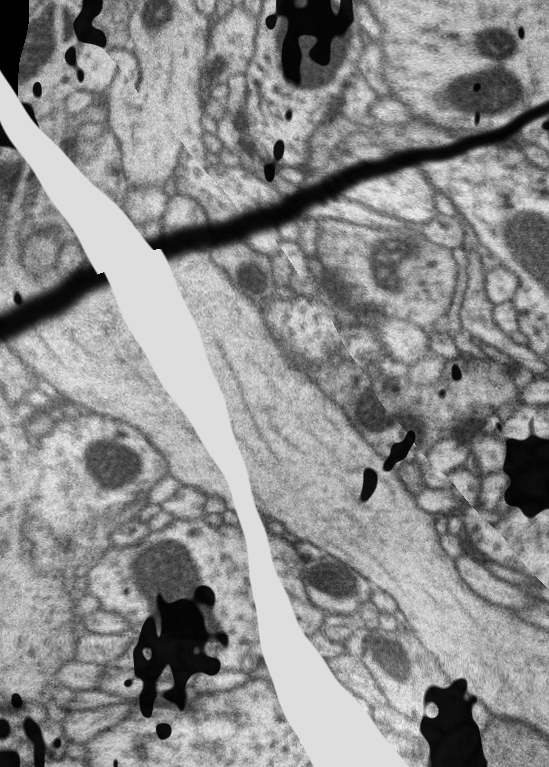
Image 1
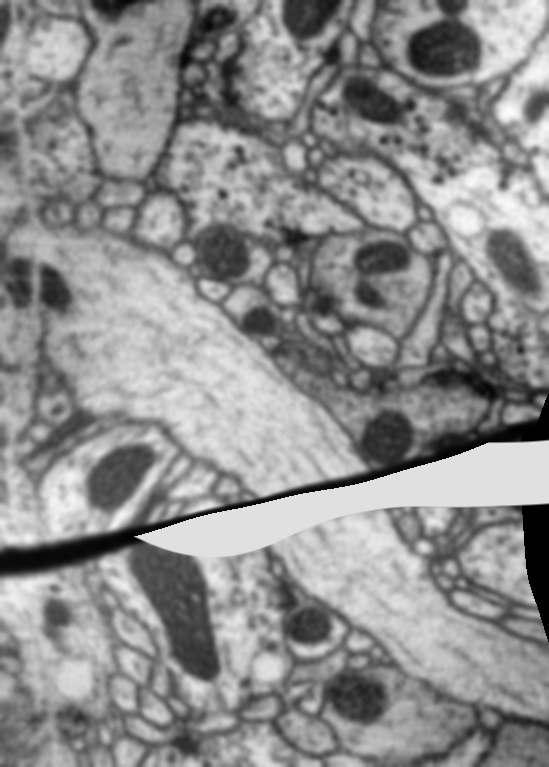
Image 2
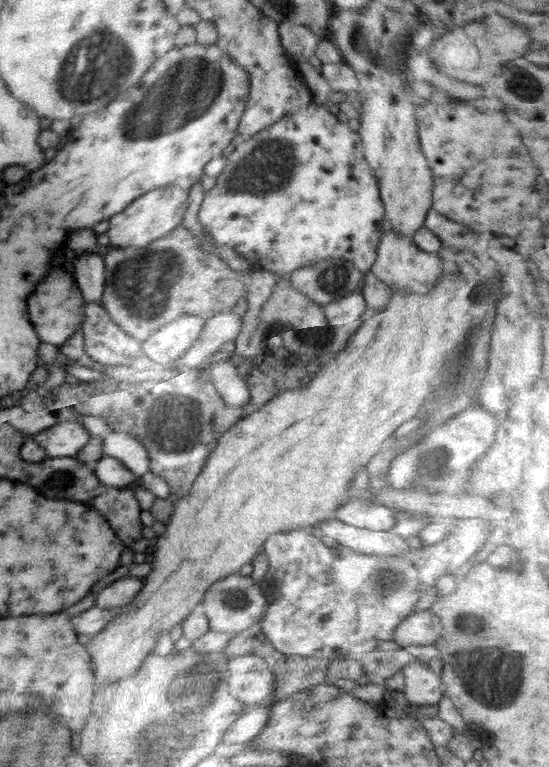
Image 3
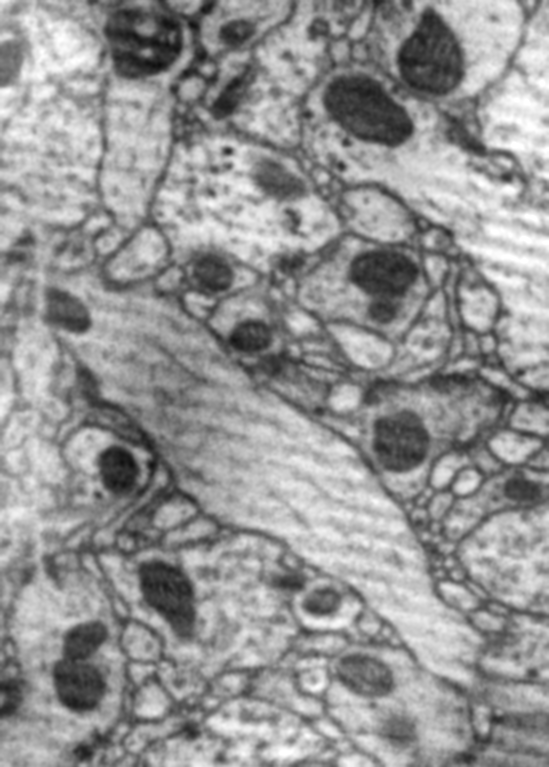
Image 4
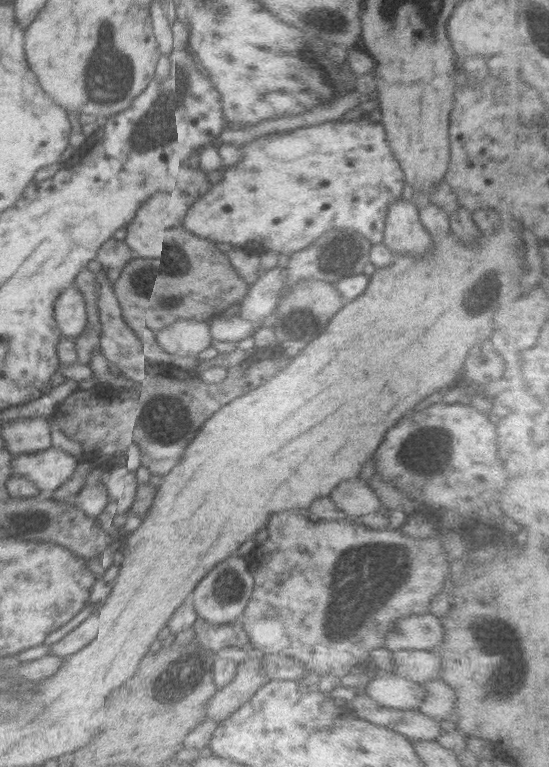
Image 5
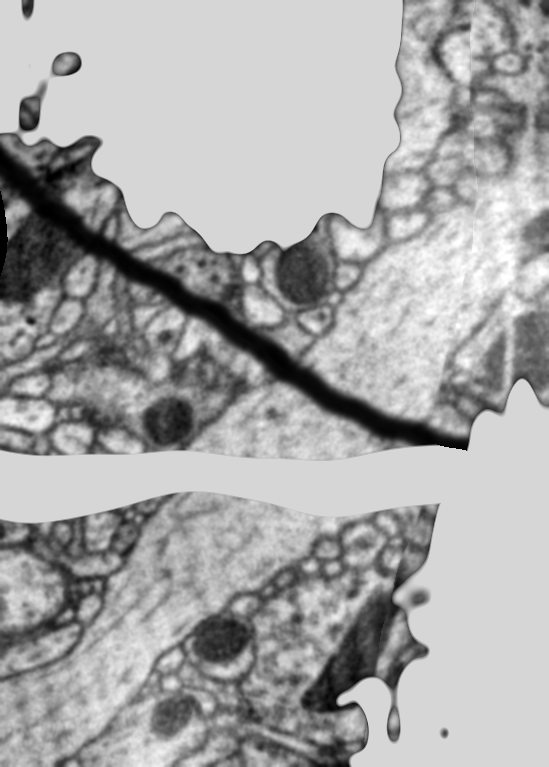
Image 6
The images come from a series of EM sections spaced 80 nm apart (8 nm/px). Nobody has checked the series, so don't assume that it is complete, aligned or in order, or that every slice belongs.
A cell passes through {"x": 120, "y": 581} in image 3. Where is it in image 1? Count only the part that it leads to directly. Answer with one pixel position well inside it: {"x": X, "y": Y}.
{"x": 482, "y": 581}

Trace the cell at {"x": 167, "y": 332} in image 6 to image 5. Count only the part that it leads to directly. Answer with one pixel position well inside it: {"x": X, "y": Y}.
{"x": 190, "y": 337}

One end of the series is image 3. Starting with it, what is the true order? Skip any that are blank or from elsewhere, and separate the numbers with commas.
3, 4, 5, 2, 1, 6

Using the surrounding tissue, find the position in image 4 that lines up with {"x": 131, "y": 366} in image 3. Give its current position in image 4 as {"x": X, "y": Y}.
{"x": 406, "y": 368}

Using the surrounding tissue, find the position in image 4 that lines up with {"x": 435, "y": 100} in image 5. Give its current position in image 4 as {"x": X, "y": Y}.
{"x": 117, "y": 122}

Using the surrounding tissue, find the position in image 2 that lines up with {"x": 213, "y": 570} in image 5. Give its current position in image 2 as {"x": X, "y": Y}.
{"x": 330, "y": 606}

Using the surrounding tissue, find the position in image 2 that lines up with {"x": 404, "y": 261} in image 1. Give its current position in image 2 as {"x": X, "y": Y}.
{"x": 384, "y": 271}

